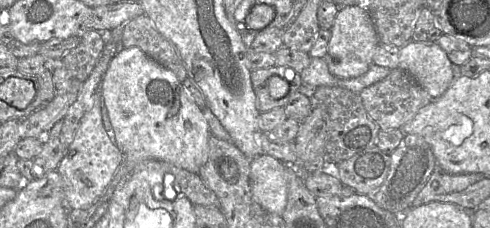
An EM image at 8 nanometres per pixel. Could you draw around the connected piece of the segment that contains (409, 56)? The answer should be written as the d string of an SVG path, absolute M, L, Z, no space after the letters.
M410 40L400 48L398 67L407 71L432 99L440 98L454 80L454 65L436 42Z

